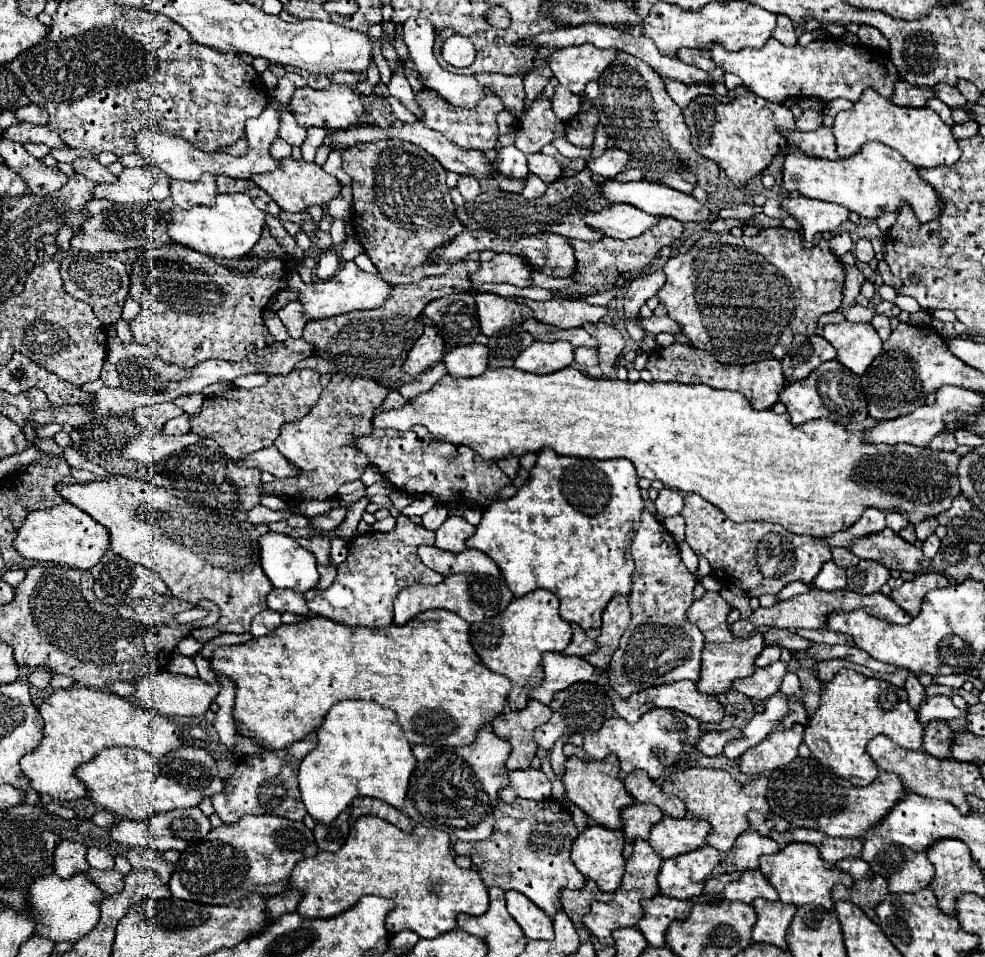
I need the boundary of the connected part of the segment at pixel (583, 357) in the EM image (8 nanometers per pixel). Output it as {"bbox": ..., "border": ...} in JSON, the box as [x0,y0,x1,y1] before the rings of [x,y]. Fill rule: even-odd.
{"bbox":[575,347,601,377],"border":[[[577,347],[575,349],[575,363],[579,365],[579,369],[583,373],[587,373],[589,377],[601,377],[601,369],[599,369],[599,355],[595,349],[589,347]]]}

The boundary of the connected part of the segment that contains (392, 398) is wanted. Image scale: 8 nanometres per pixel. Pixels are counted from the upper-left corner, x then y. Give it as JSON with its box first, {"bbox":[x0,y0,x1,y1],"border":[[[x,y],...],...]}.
{"bbox":[373,391,407,416],"border":[[[391,391],[391,393],[387,395],[387,399],[384,399],[381,407],[375,410],[373,416],[377,415],[377,413],[387,411],[387,409],[391,409],[391,407],[401,407],[403,403],[407,403],[407,401],[405,401],[405,399],[399,395],[399,391]]]}

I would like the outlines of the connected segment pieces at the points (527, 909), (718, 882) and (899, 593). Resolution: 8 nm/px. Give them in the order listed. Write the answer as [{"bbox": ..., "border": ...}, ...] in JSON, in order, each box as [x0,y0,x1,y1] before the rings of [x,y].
[{"bbox":[507,891,553,939],"border":[[[507,891],[507,911],[529,939],[553,939],[553,921],[517,891]]]},{"bbox":[703,873,739,897],"border":[[[727,873],[727,875],[711,877],[711,879],[705,883],[703,893],[705,893],[707,897],[715,897],[715,895],[719,895],[719,893],[725,889],[727,883],[731,883],[731,881],[735,881],[735,879],[739,879],[739,873]]]},{"bbox":[891,573,949,617],"border":[[[921,573],[913,581],[903,583],[899,589],[891,591],[891,599],[911,617],[915,617],[921,609],[921,601],[927,591],[931,589],[941,589],[947,587],[949,581],[941,573]]]}]

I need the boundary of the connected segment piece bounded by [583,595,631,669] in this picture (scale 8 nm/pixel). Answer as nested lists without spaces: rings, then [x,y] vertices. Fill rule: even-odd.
[[[623,595],[613,597],[603,611],[603,625],[601,625],[601,635],[597,637],[597,651],[585,655],[583,659],[587,659],[591,665],[599,669],[607,669],[623,631],[629,627],[629,615],[631,613],[627,605],[627,597]]]

